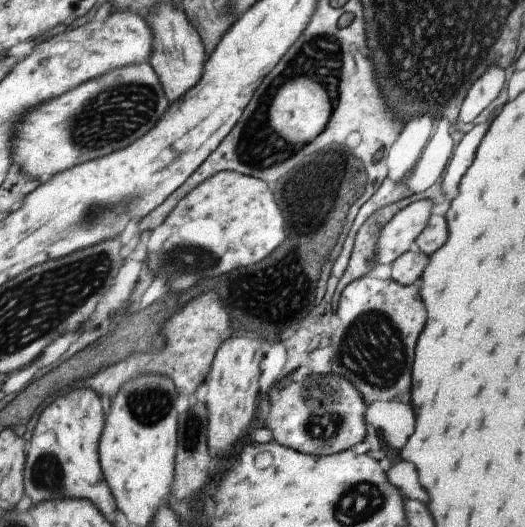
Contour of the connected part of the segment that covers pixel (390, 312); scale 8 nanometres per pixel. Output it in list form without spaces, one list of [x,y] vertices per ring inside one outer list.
[[[381,273],[364,275],[344,287],[338,306],[333,309],[332,314],[335,315],[339,327],[335,332],[332,330],[330,343],[326,347],[327,351],[332,351],[334,364],[331,372],[344,376],[350,384],[354,384],[367,405],[390,400],[400,400],[406,404],[410,400],[410,370],[414,348],[426,324],[426,306],[422,302],[418,286],[401,285]]]

